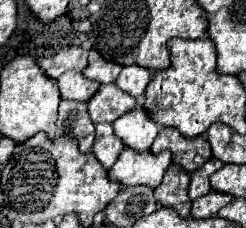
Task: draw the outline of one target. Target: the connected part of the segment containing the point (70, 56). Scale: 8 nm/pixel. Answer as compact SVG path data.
M66 46L54 56L54 64L50 70L46 70L46 74L56 80L66 70L82 72L86 68L86 64L88 64L88 50L84 50L80 46Z

